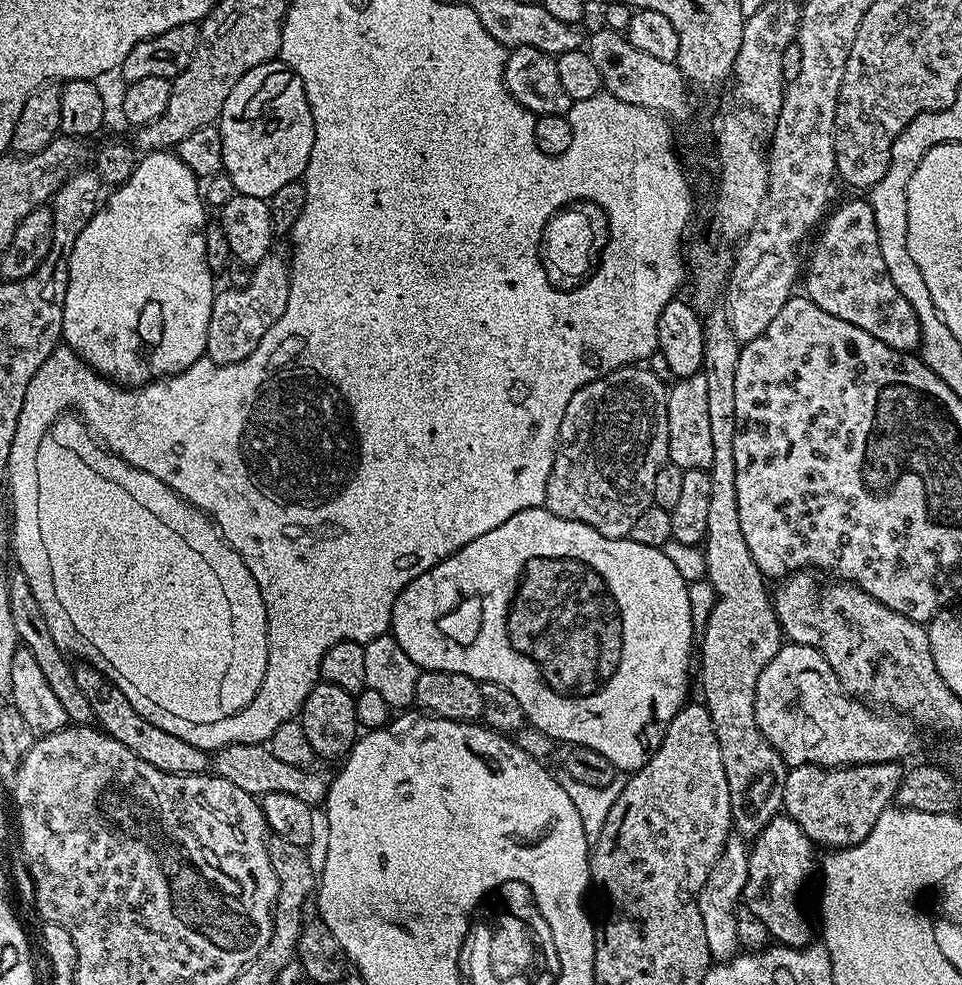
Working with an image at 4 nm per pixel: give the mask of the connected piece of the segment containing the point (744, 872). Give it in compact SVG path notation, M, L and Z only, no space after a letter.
M739 834L729 835L728 841L716 865L709 868L708 877L698 893L700 901L700 913L703 918L703 925L706 926L706 946L710 946L710 954L713 961L731 960L737 955L741 947L738 938L738 918L736 909L741 907L744 887L748 881L748 854L750 848L745 837Z

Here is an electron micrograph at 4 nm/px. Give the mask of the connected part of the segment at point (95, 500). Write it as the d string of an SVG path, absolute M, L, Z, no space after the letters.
M64 414L53 423L56 426L56 440L72 450L60 450L60 454L54 454L54 468L36 468L38 531L42 533L42 546L46 546L46 554L50 557L54 587L56 592L60 592L60 600L64 600L64 608L68 608L68 616L76 620L76 628L80 628L88 640L96 640L96 648L100 648L100 652L104 652L104 656L108 656L108 660L112 660L112 664L116 664L116 668L120 668L120 672L124 672L124 676L128 676L128 680L132 680L143 696L155 705L161 705L177 718L186 718L186 722L209 724L218 722L218 718L230 718L245 708L254 694L258 694L268 661L268 619L254 574L250 574L244 559L224 541L205 513L182 499L170 486L154 478L154 474L146 474L141 468L130 466L123 458L97 443L77 415Z

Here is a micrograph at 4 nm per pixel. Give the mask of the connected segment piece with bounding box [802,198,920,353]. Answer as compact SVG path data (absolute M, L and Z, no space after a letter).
M864 198L848 200L845 204L834 208L827 213L819 229L820 237L817 238L816 245L812 248L812 257L809 260L807 257L806 271L802 276L803 295L812 300L814 306L822 306L826 314L834 314L834 318L842 318L842 322L850 322L858 326L858 330L866 330L874 334L878 342L886 342L886 346L899 352L915 353L920 346L918 314L914 314L910 302L902 298L898 286L890 282L890 274L886 270L882 250L878 250L878 226L874 226L874 210Z

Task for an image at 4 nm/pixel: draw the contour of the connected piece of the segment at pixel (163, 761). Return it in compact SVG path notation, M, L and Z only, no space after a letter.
M80 662L80 665L78 663L75 665L74 675L78 686L82 686L82 694L92 711L92 719L100 731L110 738L122 742L122 746L126 746L126 750L138 754L138 758L142 758L142 762L150 762L150 766L154 766L158 770L179 776L195 776L209 771L209 753L198 750L194 746L190 746L190 742L182 742L182 738L174 738L170 734L166 734L166 730L146 722L146 718L142 718L142 714L138 714L138 710L134 710L134 706L130 706L126 695L122 694L118 686L98 669Z

